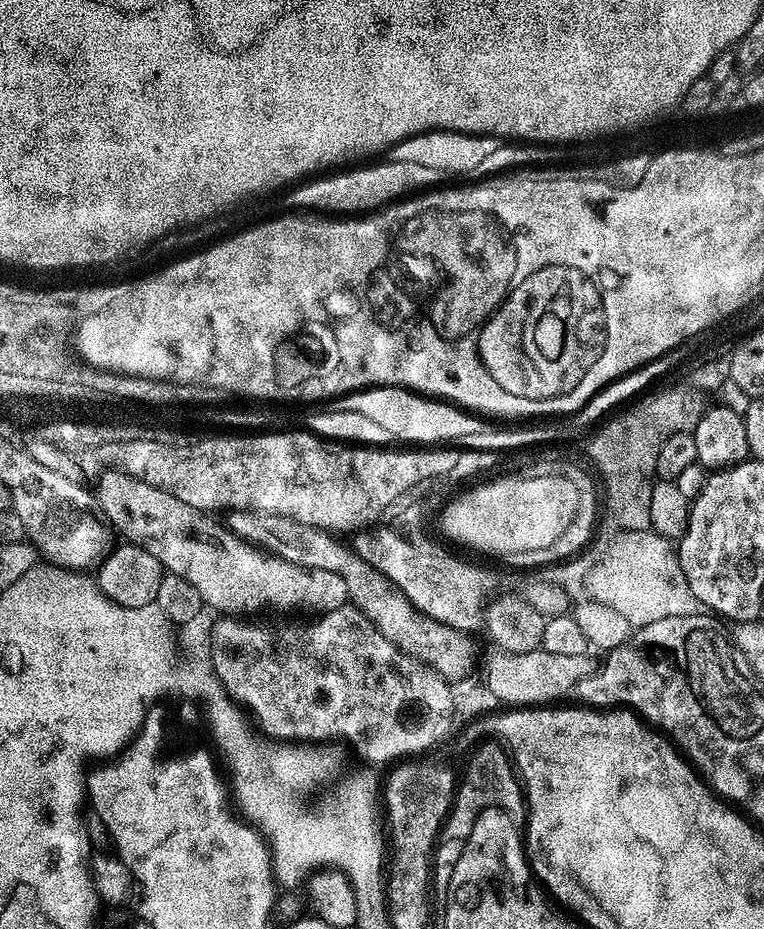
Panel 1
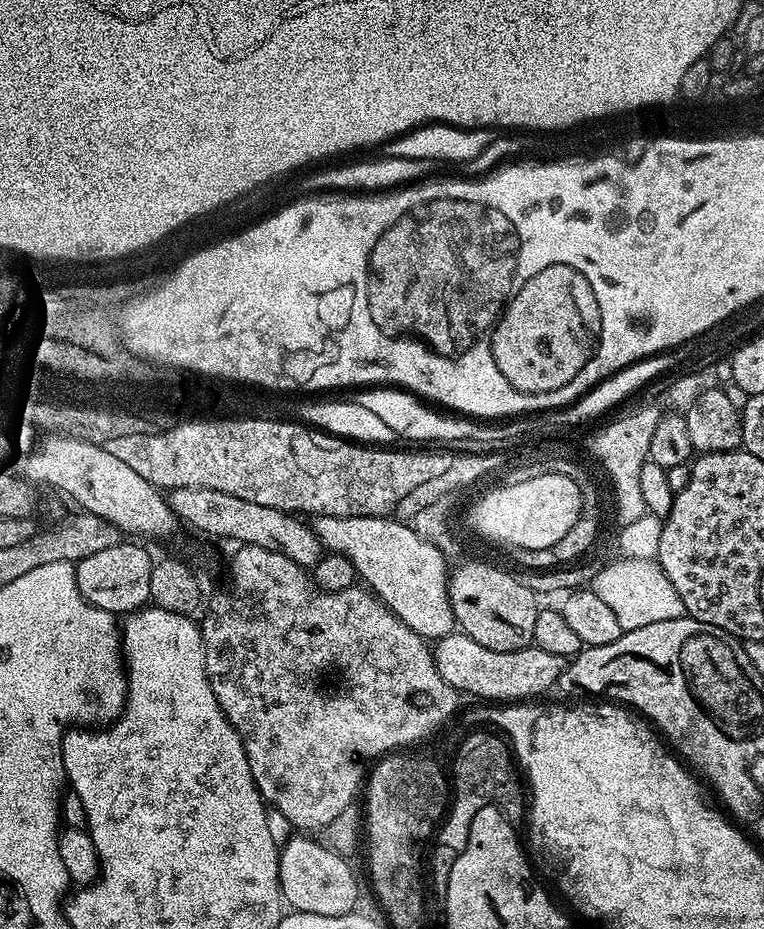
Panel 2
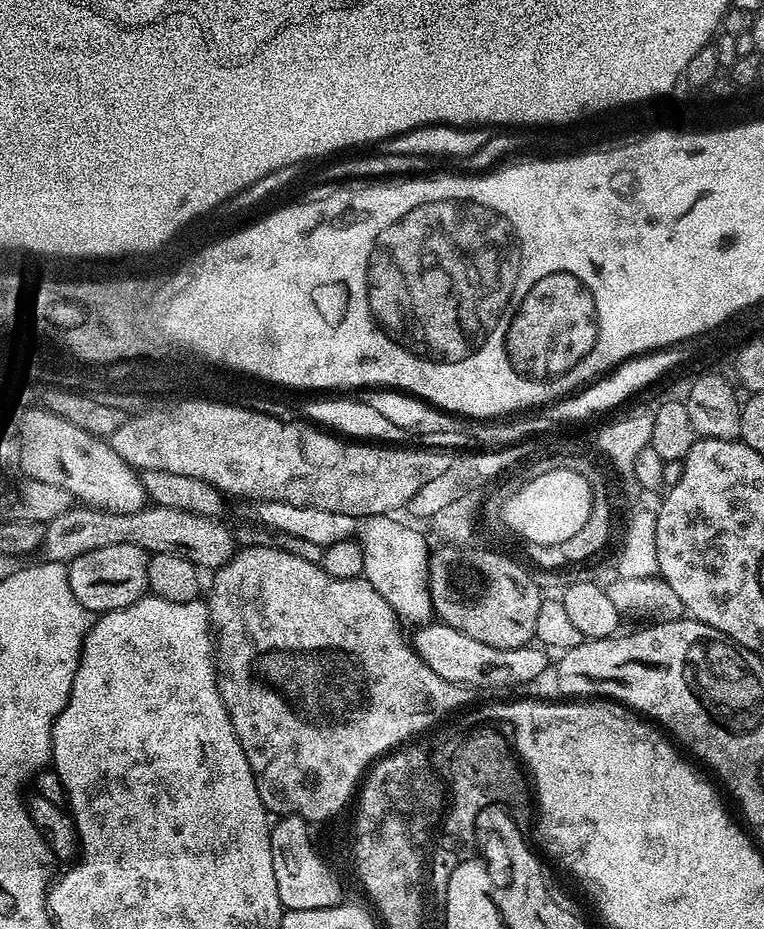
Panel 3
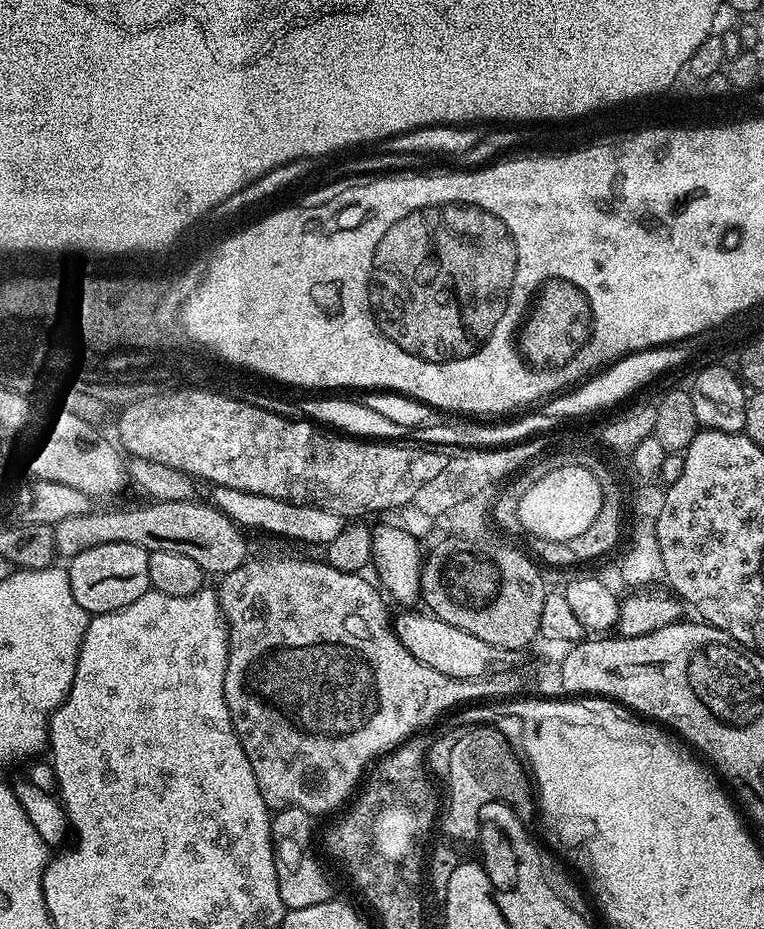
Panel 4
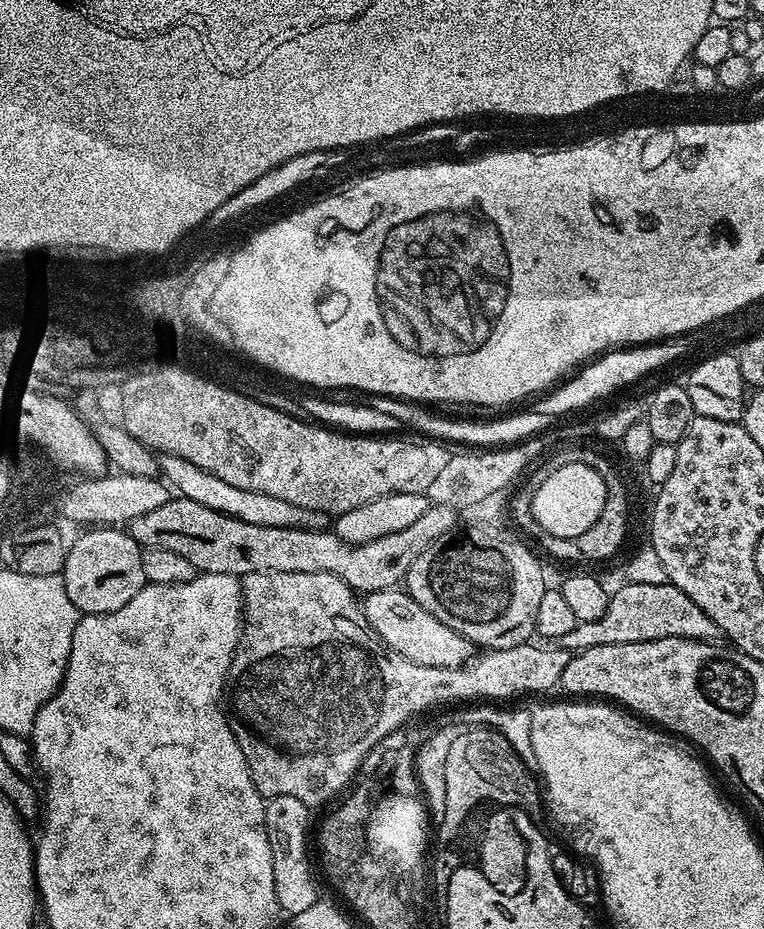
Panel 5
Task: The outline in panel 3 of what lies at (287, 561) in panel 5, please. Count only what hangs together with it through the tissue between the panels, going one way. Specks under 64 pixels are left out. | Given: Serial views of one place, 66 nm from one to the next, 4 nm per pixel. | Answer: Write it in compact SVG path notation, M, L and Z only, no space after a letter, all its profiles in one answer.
M73 506L46 525L42 556L54 564L68 564L82 554L90 554L90 550L103 550L105 546L138 546L149 554L178 554L178 558L186 558L201 570L215 570L238 548L231 530L220 523L224 522L211 516L159 506L146 506L143 511L130 514L105 512L95 506Z

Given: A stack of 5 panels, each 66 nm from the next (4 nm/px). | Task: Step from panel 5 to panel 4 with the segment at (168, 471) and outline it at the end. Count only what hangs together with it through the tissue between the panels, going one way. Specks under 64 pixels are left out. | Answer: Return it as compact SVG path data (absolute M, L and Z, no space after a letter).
M215 486L211 489L210 503L226 518L230 518L241 528L252 532L269 532L272 536L281 536L284 540L297 540L300 544L321 544L327 546L344 528L345 517L322 510L313 504L295 504L278 498L266 498L266 494L250 494L234 490L230 486Z

